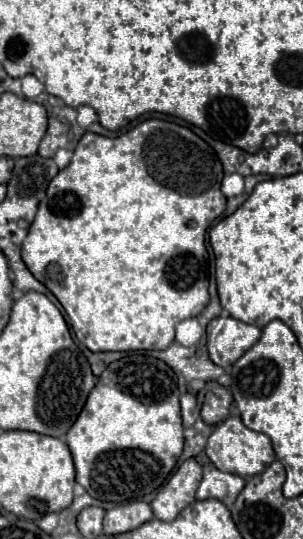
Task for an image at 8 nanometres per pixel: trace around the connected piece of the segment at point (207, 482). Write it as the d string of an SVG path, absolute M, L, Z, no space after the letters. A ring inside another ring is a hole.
M210 462L204 466L204 478L198 486L196 498L198 500L216 498L230 508L234 504L236 496L242 492L242 488L244 488L244 480L240 476L230 474L230 472L222 472Z

